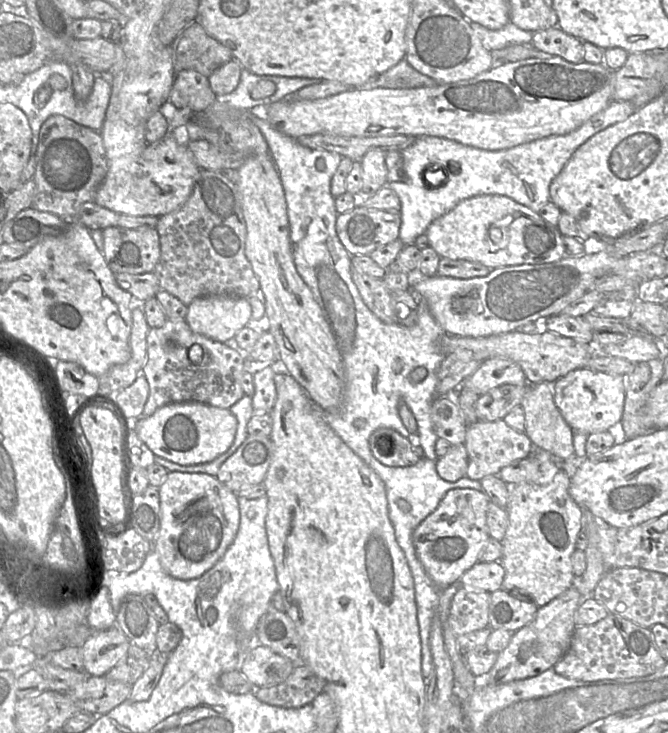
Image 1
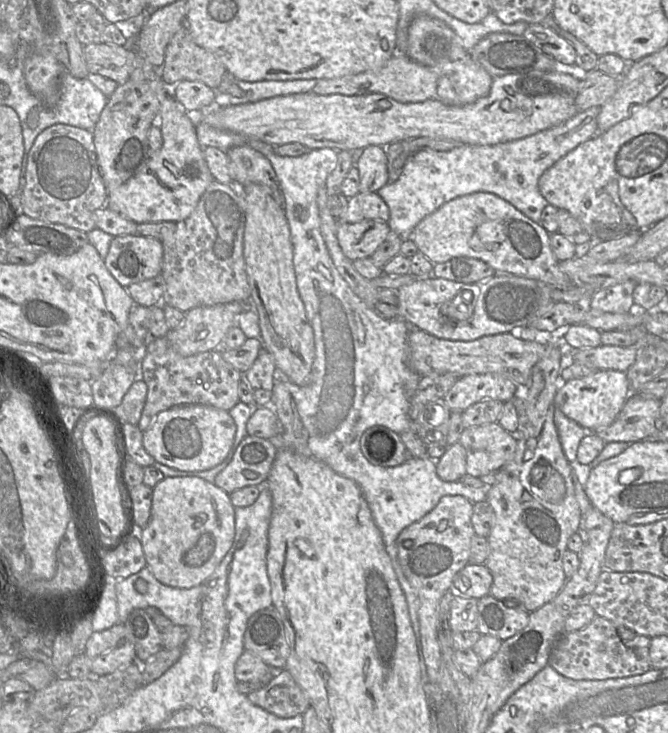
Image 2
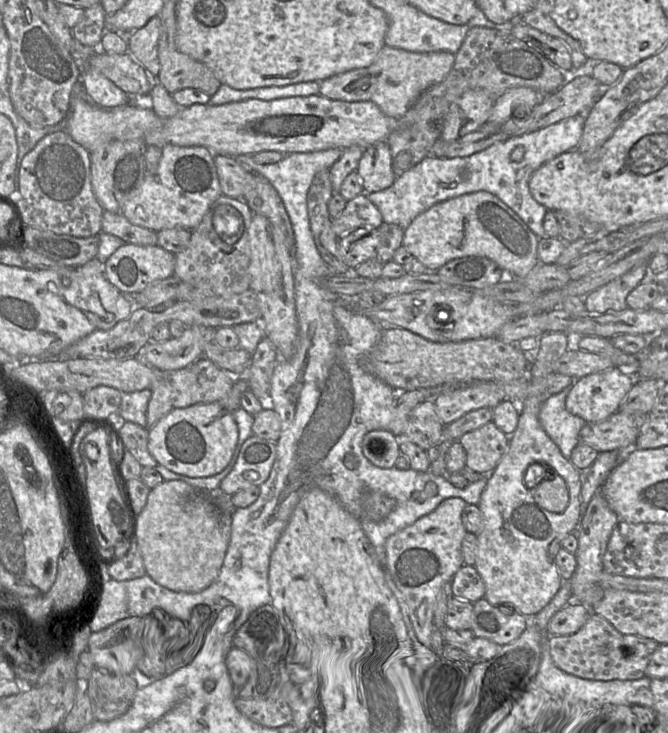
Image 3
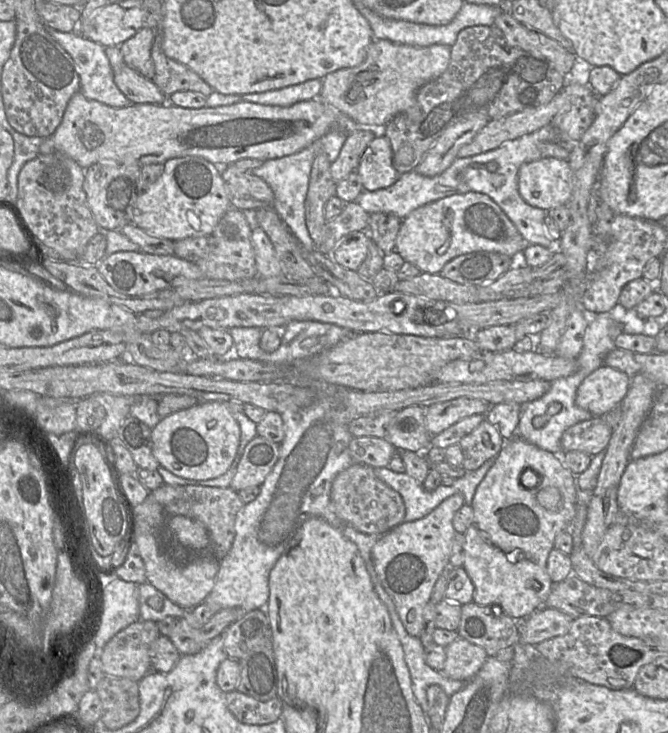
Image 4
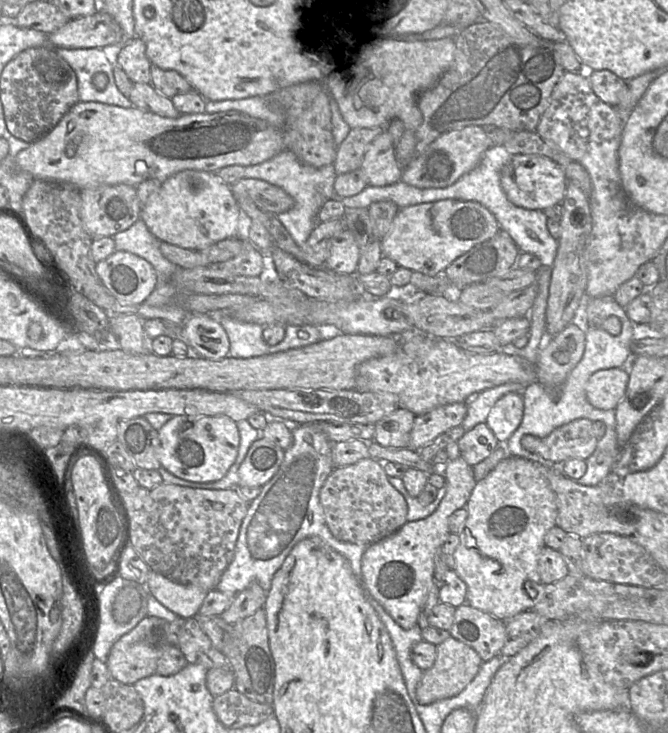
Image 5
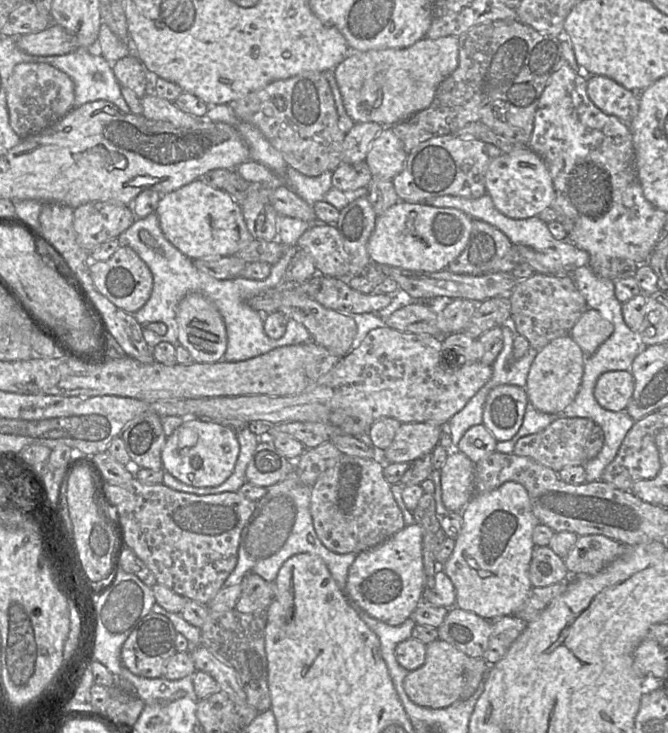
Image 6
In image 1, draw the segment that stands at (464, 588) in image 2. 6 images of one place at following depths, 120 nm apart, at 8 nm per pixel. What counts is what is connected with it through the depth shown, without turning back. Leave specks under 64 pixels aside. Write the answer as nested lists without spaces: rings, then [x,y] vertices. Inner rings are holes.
[[[500,561],[476,562],[458,580],[459,586],[475,591],[495,592],[501,589],[505,569]]]

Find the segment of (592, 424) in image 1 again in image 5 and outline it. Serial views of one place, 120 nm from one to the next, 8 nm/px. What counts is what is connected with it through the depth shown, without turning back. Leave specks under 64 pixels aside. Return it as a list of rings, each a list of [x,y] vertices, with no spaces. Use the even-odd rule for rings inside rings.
[[[615,367],[595,372],[586,384],[588,401],[597,409],[615,410],[623,399],[630,375],[628,367]]]

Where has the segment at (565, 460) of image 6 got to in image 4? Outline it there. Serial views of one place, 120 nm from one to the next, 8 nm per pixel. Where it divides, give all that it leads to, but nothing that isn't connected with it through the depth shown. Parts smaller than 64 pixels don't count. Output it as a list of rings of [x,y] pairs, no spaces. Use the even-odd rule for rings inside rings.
[[[601,417],[579,422],[562,434],[562,451],[581,451],[594,456],[606,450],[612,432],[613,429]]]

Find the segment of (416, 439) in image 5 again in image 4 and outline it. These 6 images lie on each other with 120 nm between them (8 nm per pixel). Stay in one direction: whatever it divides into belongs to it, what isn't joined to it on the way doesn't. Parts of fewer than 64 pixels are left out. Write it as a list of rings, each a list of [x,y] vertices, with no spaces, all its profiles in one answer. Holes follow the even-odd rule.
[[[460,397],[433,404],[426,408],[425,426],[435,436],[463,418],[475,414],[486,414],[491,404],[481,399]]]

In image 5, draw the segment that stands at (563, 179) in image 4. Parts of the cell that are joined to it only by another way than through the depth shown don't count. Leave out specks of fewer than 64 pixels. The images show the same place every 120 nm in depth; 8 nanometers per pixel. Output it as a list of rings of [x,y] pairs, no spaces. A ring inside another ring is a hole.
[[[512,155],[500,173],[500,184],[507,199],[515,206],[530,210],[545,210],[564,199],[567,178],[562,168],[543,155]]]

